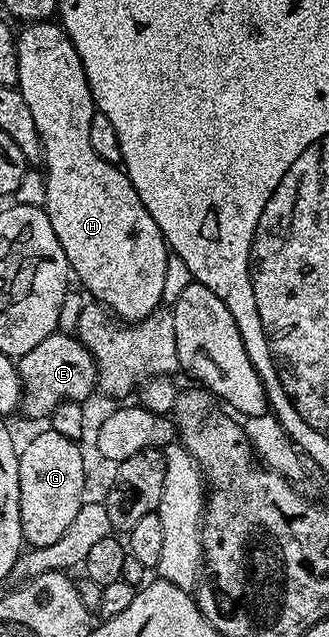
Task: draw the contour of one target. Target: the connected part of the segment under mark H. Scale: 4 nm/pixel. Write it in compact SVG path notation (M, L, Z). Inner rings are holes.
M39 20L25 25L23 32L17 33L18 61L20 62L20 78L17 89L21 92L24 102L28 102L28 110L32 110L32 119L36 122L36 134L40 134L42 143L42 158L44 169L46 168L46 201L44 207L48 214L48 222L52 222L52 230L56 230L56 238L60 238L60 246L64 246L64 254L70 263L70 271L83 284L81 287L87 293L91 292L93 299L97 303L105 304L119 320L127 322L137 322L143 320L148 314L152 314L162 304L162 291L164 290L164 270L166 269L166 257L168 249L166 240L162 236L160 226L152 222L152 214L144 210L144 202L140 202L140 194L132 186L130 179L126 177L125 171L119 165L112 162L104 162L96 150L92 150L92 141L88 138L88 126L92 126L92 118L96 111L94 99L88 86L88 78L84 74L84 66L80 62L80 54L76 54L76 46L68 38L68 34L62 28L61 23L50 20Z

